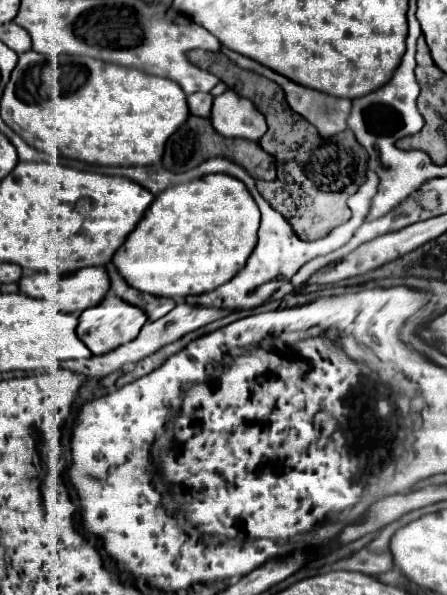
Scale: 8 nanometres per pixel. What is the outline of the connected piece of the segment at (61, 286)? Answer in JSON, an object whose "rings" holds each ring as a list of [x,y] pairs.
{"rings":[[[84,267],[84,271],[76,271],[76,275],[70,275],[70,277],[54,277],[48,273],[30,273],[20,279],[18,287],[20,287],[20,293],[24,293],[24,295],[56,301],[58,309],[64,313],[82,313],[84,309],[98,305],[106,297],[106,293],[110,289],[110,279],[108,279],[108,273],[104,271],[104,267]]]}

